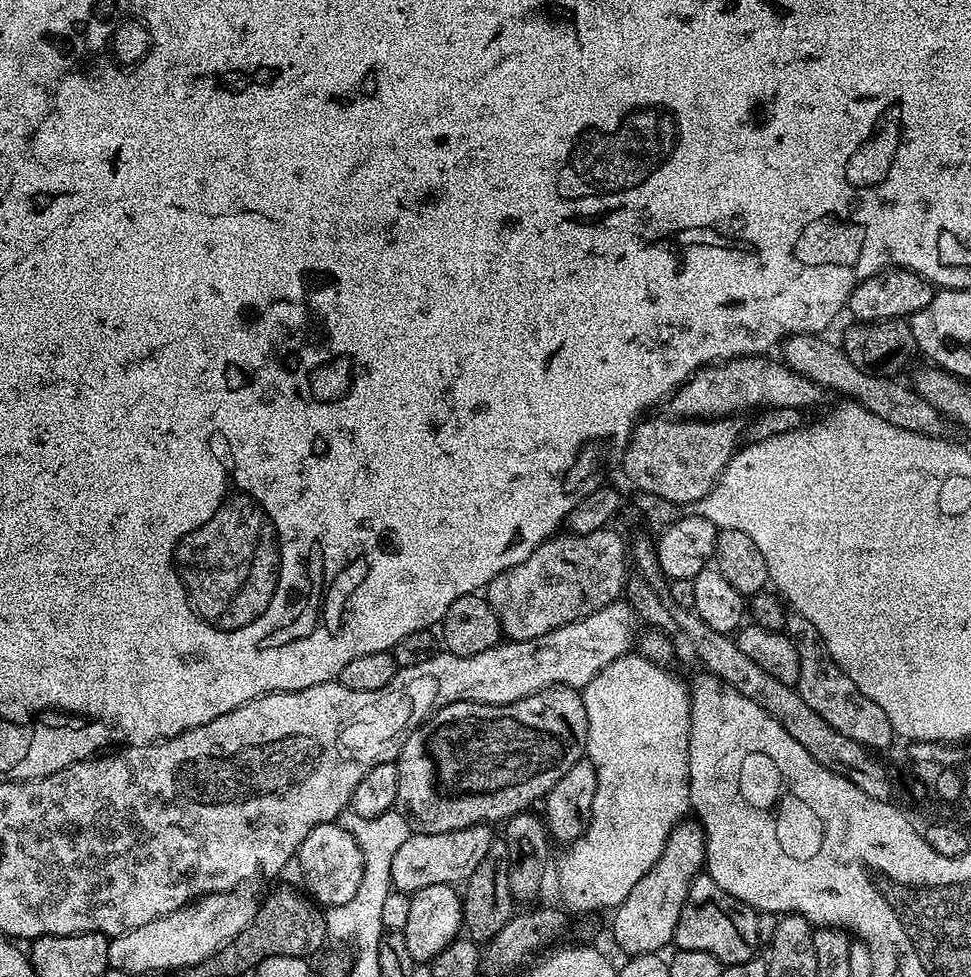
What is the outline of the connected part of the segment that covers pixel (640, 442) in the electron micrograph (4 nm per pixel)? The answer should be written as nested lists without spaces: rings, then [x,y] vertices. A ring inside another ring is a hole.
[[[644,418],[632,429],[624,451],[624,476],[637,492],[658,494],[677,506],[699,505],[712,496],[724,468],[742,444],[742,426],[736,418]]]

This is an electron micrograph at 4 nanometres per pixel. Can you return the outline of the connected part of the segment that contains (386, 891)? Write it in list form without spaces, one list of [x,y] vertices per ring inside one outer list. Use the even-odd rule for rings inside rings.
[[[345,810],[340,813],[338,823],[346,831],[352,832],[352,836],[357,840],[361,848],[362,858],[364,859],[364,870],[357,894],[346,902],[345,905],[329,906],[325,909],[325,923],[329,931],[336,931],[336,928],[342,928],[349,922],[364,920],[368,916],[368,904],[379,906],[386,900],[392,891],[390,878],[390,862],[394,854],[398,854],[398,846],[406,842],[410,835],[410,821],[403,812],[393,810],[386,814],[378,814],[374,818],[362,818],[362,814]]]

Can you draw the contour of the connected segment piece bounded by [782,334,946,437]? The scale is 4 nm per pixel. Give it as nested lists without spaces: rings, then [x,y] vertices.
[[[805,334],[802,336],[789,336],[783,341],[784,348],[783,363],[793,371],[804,375],[806,379],[813,380],[818,386],[824,388],[829,393],[841,392],[841,397],[851,398],[855,403],[861,404],[870,414],[878,414],[885,422],[890,422],[890,426],[898,426],[902,430],[911,432],[921,432],[927,436],[943,437],[945,417],[941,416],[926,398],[922,398],[907,383],[899,384],[899,379],[890,376],[877,376],[871,372],[863,372],[844,352],[843,347],[831,344],[824,340],[820,334]]]

